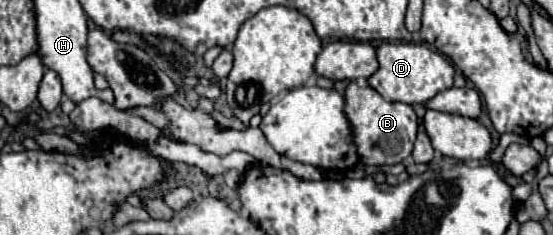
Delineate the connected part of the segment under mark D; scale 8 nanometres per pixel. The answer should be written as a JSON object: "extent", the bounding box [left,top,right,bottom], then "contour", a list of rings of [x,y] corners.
{"extent":[368,42,454,105],"contour":[[[413,42],[382,43],[376,49],[376,57],[380,67],[368,79],[368,83],[388,101],[400,101],[408,105],[428,103],[434,95],[454,85],[452,63],[448,63],[444,55],[440,55],[438,51],[432,51],[428,45]]]}

